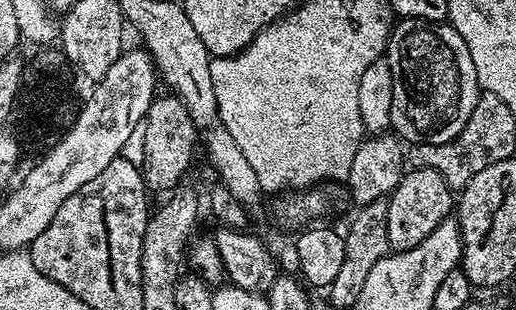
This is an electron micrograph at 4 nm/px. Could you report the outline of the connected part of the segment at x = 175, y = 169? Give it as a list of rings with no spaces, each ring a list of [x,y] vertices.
[[[173,93],[157,94],[152,100],[148,114],[143,121],[144,129],[144,182],[149,192],[168,193],[181,186],[184,174],[192,163],[192,150],[198,147],[198,134],[187,107],[179,96]]]

